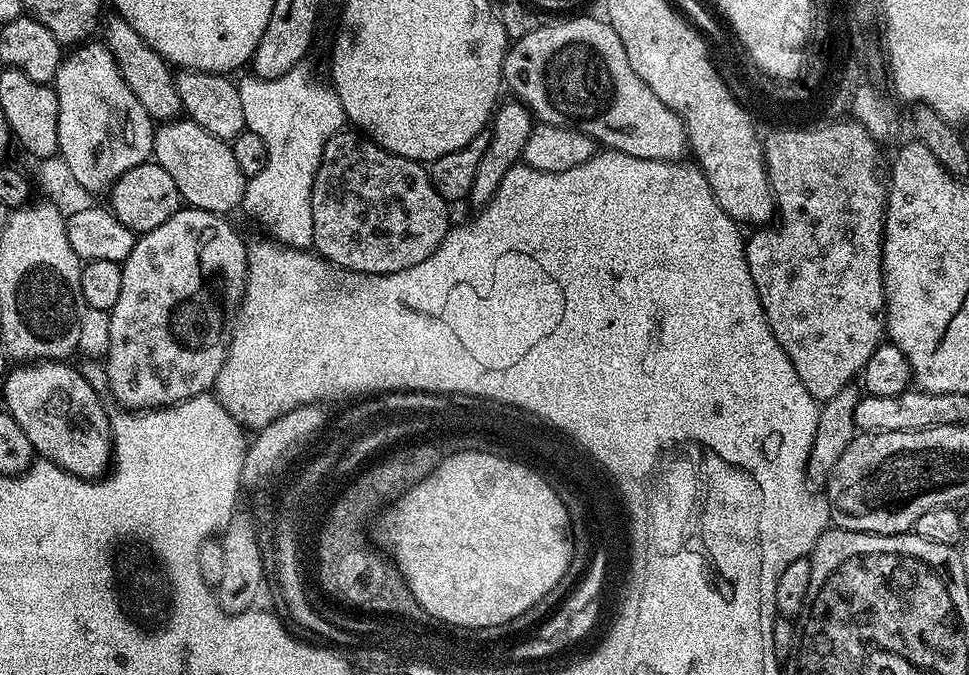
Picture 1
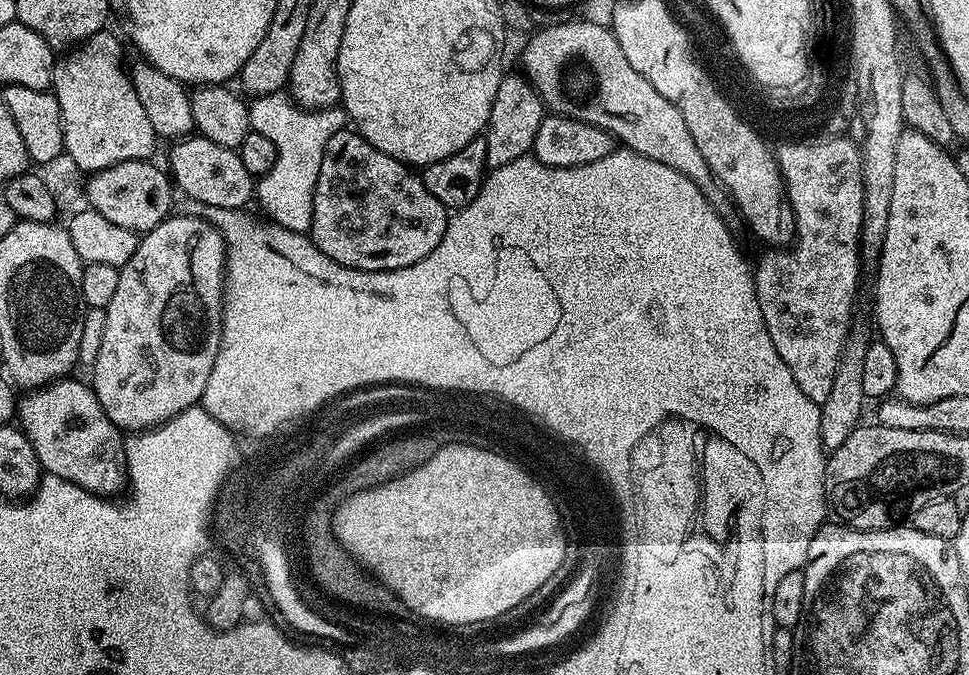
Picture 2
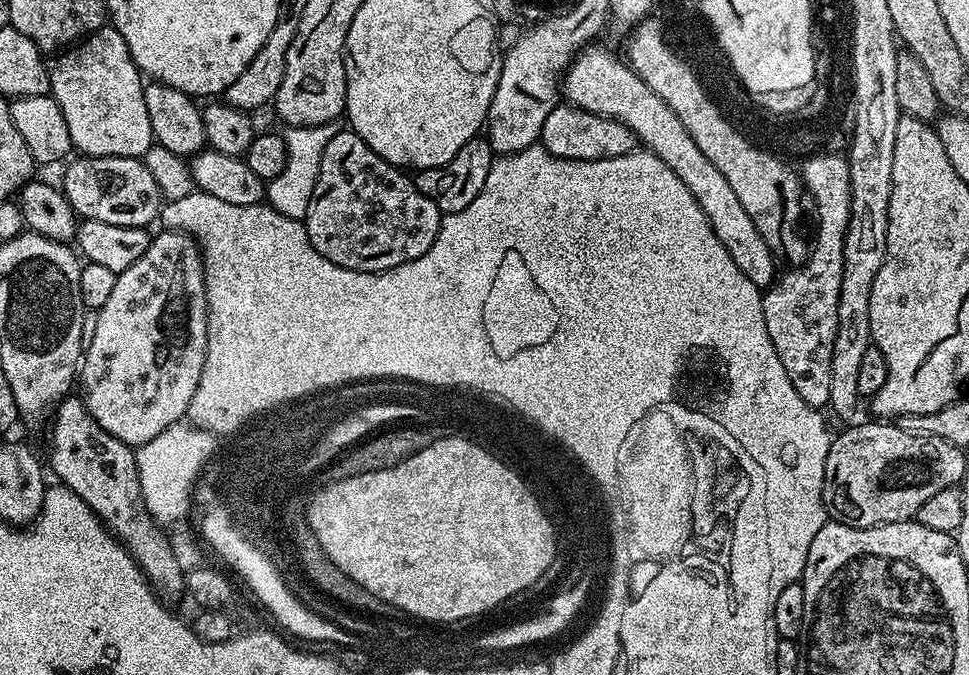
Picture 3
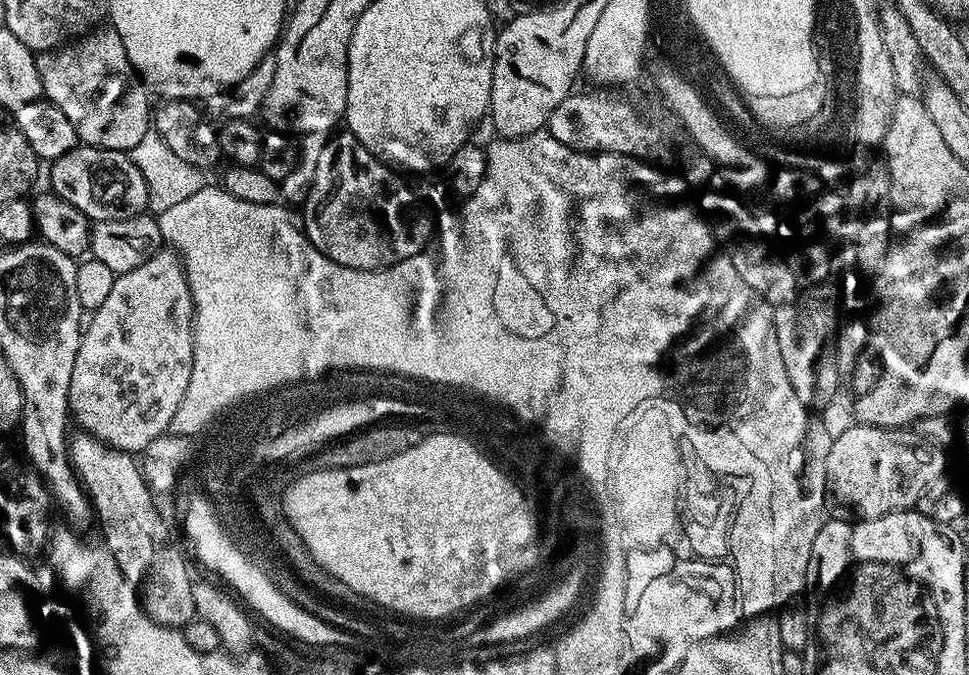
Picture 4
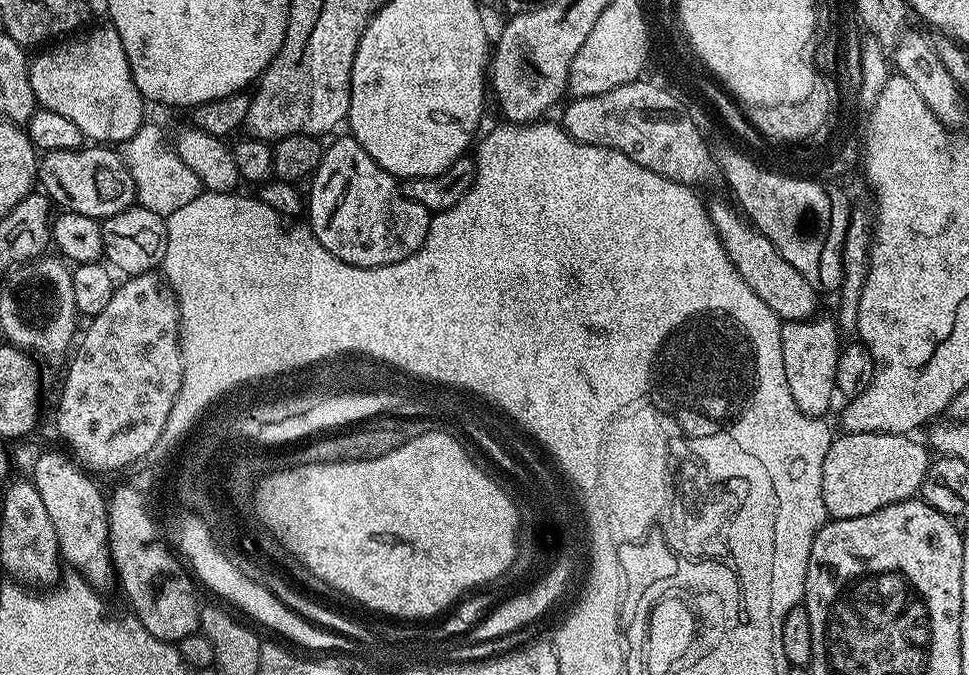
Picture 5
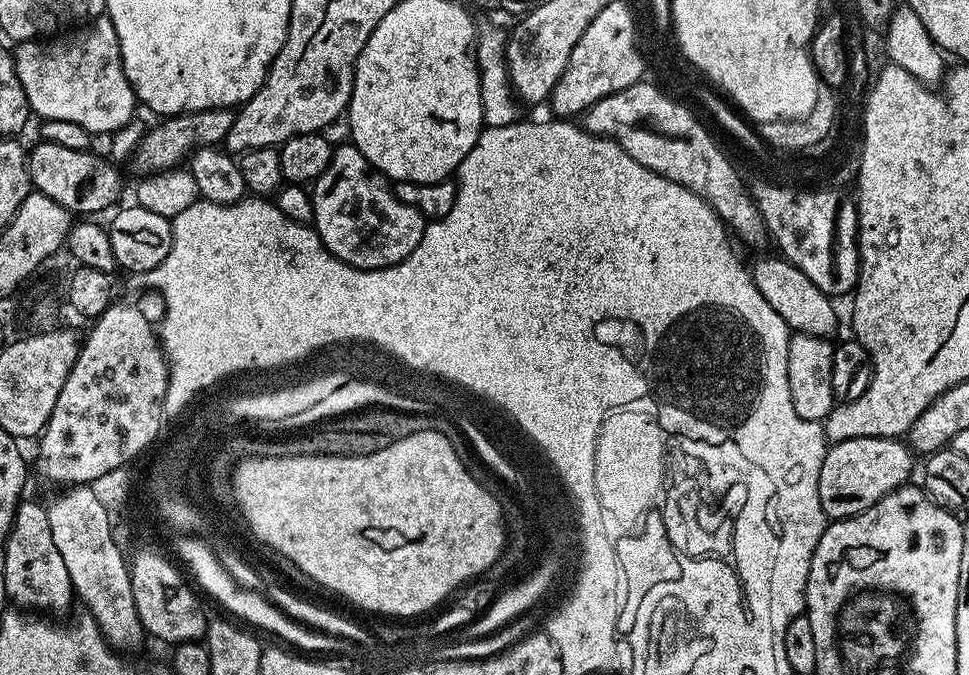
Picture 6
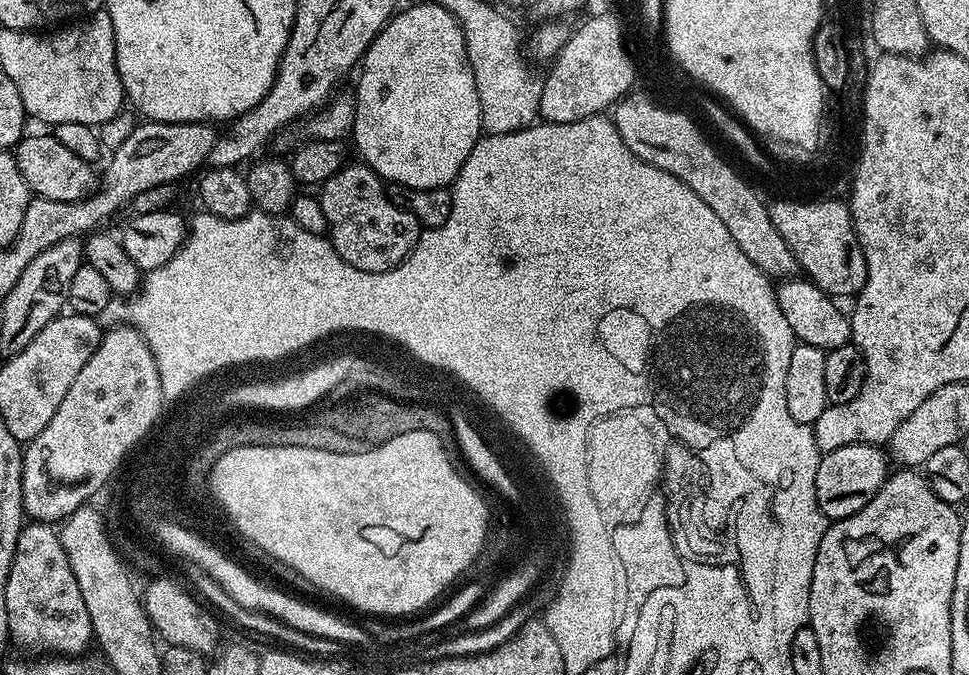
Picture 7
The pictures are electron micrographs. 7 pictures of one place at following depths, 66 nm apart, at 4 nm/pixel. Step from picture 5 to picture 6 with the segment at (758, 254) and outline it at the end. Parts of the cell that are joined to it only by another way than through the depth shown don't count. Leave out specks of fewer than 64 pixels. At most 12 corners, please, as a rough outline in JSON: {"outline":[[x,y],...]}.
{"outline":[[773,254],[751,265],[762,298],[793,333],[835,337],[836,308]]}

